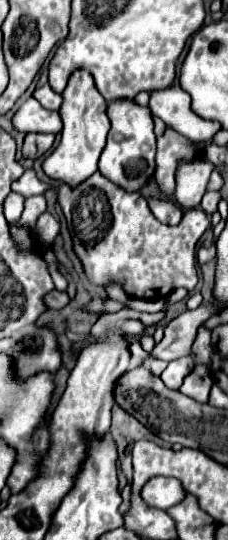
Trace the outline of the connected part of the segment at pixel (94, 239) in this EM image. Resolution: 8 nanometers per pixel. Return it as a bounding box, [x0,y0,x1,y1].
[57,171,211,299]

